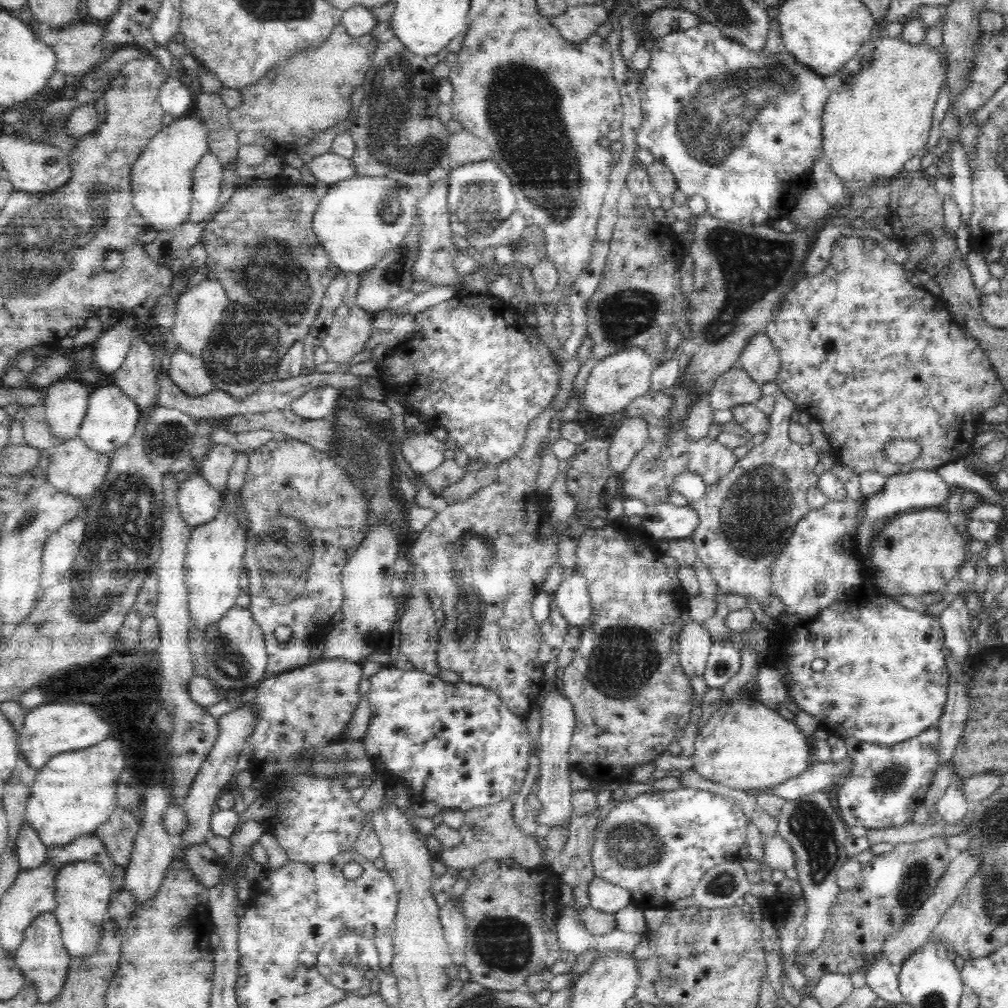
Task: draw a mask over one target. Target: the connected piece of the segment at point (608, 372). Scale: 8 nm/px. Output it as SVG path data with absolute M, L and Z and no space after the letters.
M638 347L620 349L594 364L581 399L584 415L613 414L625 409L636 398L651 390L652 370L657 367L652 355Z

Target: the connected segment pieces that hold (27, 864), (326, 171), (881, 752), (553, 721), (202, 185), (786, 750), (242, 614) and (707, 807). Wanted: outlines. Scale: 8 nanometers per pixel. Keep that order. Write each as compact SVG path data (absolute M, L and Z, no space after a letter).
M27 820L22 823L16 845L22 870L38 868L48 862L48 847L44 845L36 829Z
M331 150L315 156L306 166L313 172L316 180L328 185L354 178L357 175L351 159L334 154Z
M937 726L896 745L878 745L846 738L847 757L852 759L854 770L845 778L839 791L838 806L842 811L841 819L849 826L864 826L866 829L896 828L913 822L916 808L923 806L924 798L931 785L931 780L939 770L941 748L940 732Z
M555 687L553 692L547 692L545 702L541 709L542 729L540 732L541 753L542 760L540 764L539 778L537 780L540 785L537 798L542 807L534 817L536 825L568 827L573 816L573 807L571 804L572 788L570 783L570 763L568 752L571 745L571 740L574 735L575 714L572 708L572 703L566 695L562 695L562 691Z
M214 153L203 154L193 170L193 186L188 221L201 223L217 207L221 193L224 170Z
M739 697L714 711L696 736L693 769L734 790L765 789L798 777L812 766L811 741L795 723L758 698Z
M234 605L213 626L204 628L204 634L208 678L222 692L238 690L238 688L244 688L244 686L252 687L252 684L256 684L258 680L266 678L268 653L265 647L264 635L258 623L253 619L249 608Z
M678 787L671 792L638 794L612 808L597 824L591 852L595 876L628 890L631 904L643 911L665 907L679 898L690 897L708 870L738 858L741 846L746 843L748 817L747 811L735 801L706 790Z

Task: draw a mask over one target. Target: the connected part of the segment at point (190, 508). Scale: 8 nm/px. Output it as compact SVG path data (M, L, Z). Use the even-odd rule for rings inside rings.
M200 472L190 473L190 478L182 482L177 491L177 505L182 518L193 528L208 524L218 514L222 503L220 491L210 486L208 480Z

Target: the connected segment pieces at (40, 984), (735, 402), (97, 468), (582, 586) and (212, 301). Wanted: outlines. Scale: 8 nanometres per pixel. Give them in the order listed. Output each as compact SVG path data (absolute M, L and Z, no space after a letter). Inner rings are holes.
M53 911L42 913L24 930L24 940L14 956L17 967L38 991L40 1002L52 1002L64 988L72 957L64 947L62 929Z
M738 365L721 374L707 396L710 406L715 411L754 403L761 397L760 385L756 384Z
M80 437L62 442L50 450L50 464L47 470L47 484L55 491L64 492L85 501L92 498L102 486L108 474L111 456L92 450Z
M576 568L566 570L560 586L554 593L553 606L568 621L570 627L588 624L592 616L592 601L587 580L578 574Z
M204 280L192 288L185 290L177 299L176 314L174 314L173 337L179 348L194 356L202 356L203 348L209 343L209 338L216 329L222 314L228 305L228 297L219 280Z

